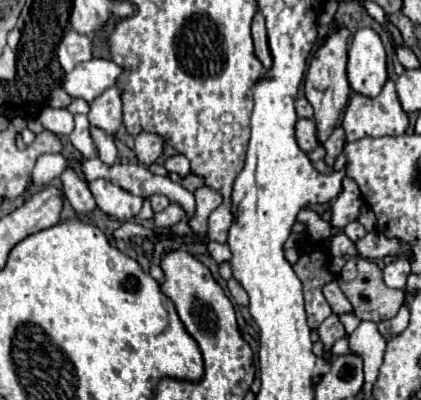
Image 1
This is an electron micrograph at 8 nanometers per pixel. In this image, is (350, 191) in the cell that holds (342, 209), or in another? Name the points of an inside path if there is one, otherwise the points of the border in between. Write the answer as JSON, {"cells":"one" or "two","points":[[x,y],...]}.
{"cells":"one","points":[[347,200]]}

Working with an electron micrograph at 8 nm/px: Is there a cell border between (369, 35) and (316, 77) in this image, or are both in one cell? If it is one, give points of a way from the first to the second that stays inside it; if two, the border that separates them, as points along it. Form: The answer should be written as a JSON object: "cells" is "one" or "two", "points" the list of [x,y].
{"cells":"two","points":[[351,39],[348,44],[348,63],[346,66],[346,70],[349,83],[351,84],[352,92]]}

